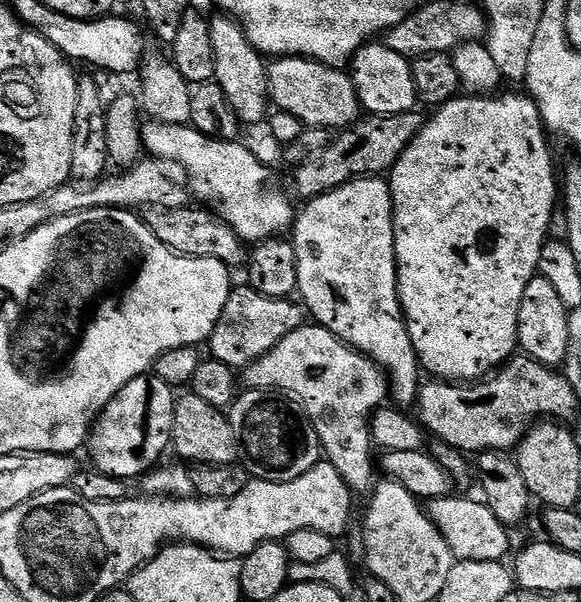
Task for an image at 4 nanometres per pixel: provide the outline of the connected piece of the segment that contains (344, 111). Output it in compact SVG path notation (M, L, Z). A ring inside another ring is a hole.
M280 57L271 60L268 68L270 70L268 75L270 99L277 112L296 115L296 119L300 119L303 126L320 127L331 131L349 129L355 121L359 120L363 107L358 101L356 87L345 68L325 65L319 61L313 61L311 57Z

